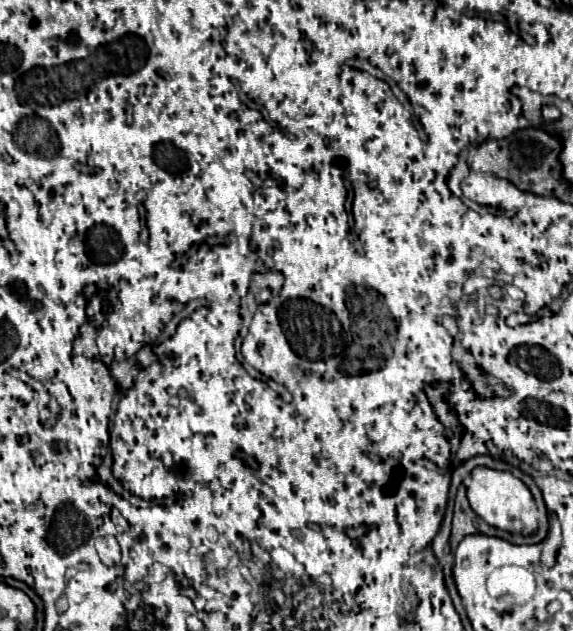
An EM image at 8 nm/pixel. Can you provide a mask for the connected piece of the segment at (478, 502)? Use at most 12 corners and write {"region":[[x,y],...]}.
{"region":[[476,466],[468,502],[490,526],[536,530],[536,504],[522,480]]}

